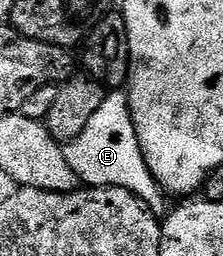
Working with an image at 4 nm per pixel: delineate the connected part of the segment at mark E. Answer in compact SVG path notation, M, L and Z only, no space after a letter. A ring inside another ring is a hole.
M107 92L104 103L96 110L96 115L88 119L88 127L76 135L65 146L68 167L76 171L79 182L90 187L104 189L123 189L136 195L155 217L165 218L168 212L167 198L164 190L158 185L158 180L148 171L142 148L136 135L136 127L130 114L130 98L125 92Z

